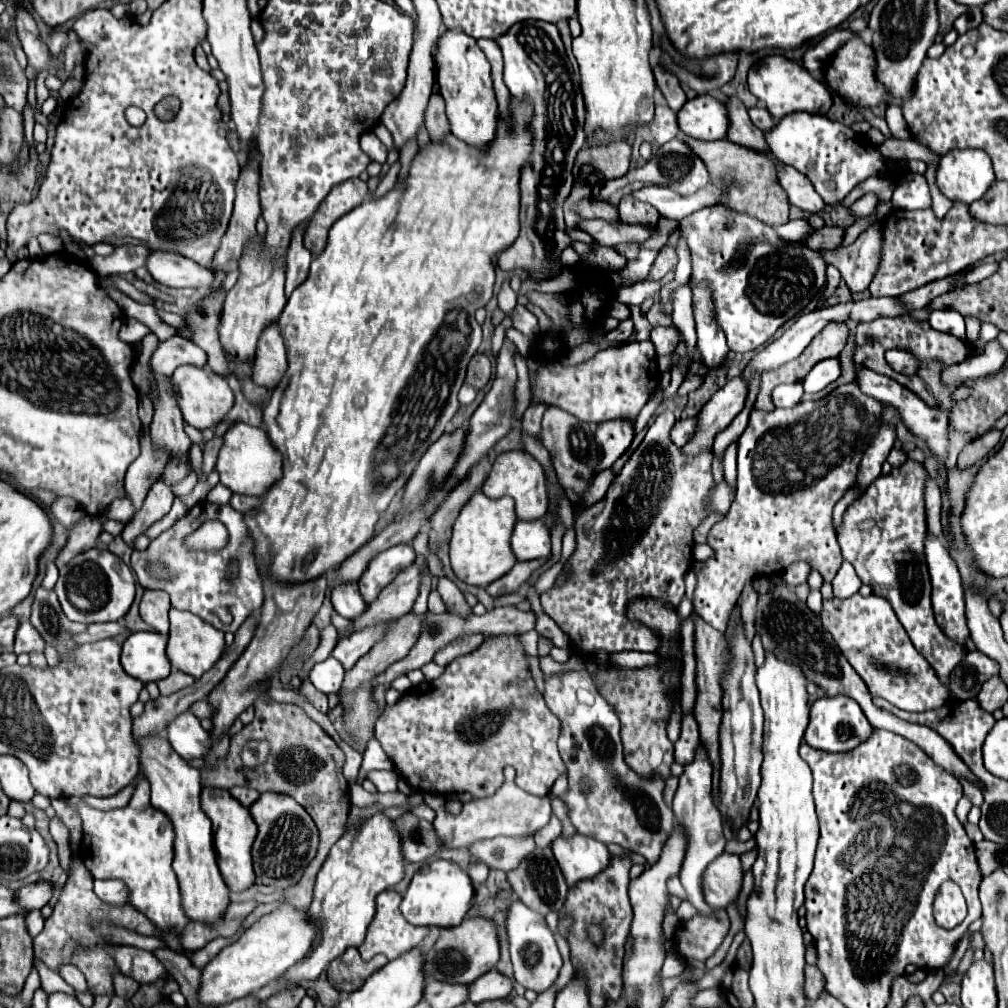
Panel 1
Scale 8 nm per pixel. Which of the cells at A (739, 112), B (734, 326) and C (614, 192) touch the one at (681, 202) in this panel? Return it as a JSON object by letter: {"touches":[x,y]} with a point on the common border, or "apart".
{"A":"apart","B":{"touches":[698,209]},"C":{"touches":[670,189]}}

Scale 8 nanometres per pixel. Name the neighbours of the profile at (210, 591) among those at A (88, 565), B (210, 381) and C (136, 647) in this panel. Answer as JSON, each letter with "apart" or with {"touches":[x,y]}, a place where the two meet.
{"A":{"touches":[133,574]},"B":"apart","C":"apart"}

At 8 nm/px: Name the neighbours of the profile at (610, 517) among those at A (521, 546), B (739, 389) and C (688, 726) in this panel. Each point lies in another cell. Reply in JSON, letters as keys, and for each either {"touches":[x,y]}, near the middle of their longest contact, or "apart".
{"A":"apart","B":{"touches":[695,455]},"C":"apart"}

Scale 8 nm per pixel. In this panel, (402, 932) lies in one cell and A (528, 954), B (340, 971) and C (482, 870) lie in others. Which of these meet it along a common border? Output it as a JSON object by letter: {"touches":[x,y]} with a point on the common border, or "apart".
{"A":"apart","B":{"touches":[372,956]},"C":"apart"}

